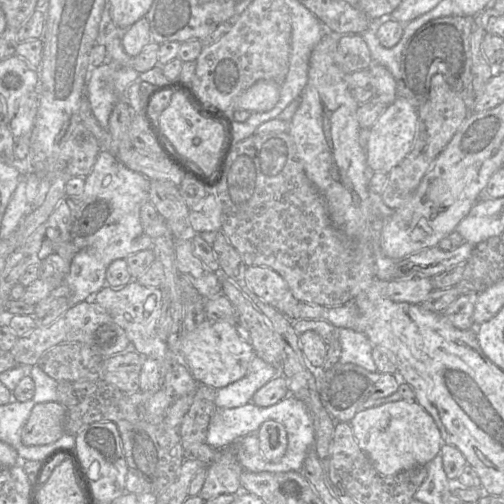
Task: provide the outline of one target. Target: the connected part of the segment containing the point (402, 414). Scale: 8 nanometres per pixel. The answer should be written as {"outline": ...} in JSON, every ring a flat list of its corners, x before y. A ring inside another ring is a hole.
{"outline":[[400,400,363,409,349,422,359,447,372,465,385,476,414,466,427,466,445,444,433,417,417,401]]}

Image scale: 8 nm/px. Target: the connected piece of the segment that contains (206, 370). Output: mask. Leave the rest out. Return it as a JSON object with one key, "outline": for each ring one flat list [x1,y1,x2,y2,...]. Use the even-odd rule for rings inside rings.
{"outline":[[206,319,194,331,184,335,180,354,199,384,218,390,246,375,255,353,251,344,239,337,236,326,227,322]]}

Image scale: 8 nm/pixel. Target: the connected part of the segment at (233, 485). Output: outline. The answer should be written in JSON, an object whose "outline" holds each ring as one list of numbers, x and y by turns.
{"outline":[[232,446,217,451,217,459,207,465,206,479,198,494,204,501,221,494,237,495,242,491,240,475,244,469]]}

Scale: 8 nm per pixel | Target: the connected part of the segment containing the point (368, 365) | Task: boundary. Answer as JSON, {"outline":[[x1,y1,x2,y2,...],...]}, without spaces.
{"outline":[[340,328,339,341,341,344,339,363,353,363,370,372,378,371,372,356,374,345,365,333,350,328]]}

